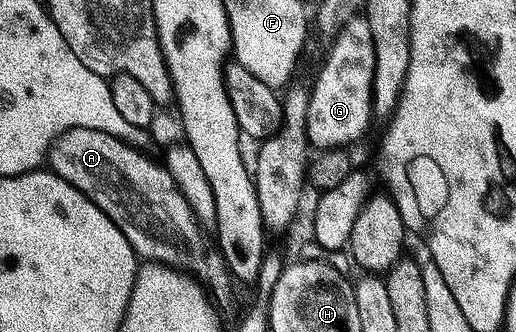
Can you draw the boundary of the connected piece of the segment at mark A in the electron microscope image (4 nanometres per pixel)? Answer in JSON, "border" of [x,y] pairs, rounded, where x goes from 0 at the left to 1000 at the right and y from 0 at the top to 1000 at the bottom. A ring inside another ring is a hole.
{"border":[[[143,389],[130,395],[101,440],[91,488],[99,524],[151,569],[151,581],[167,590],[184,623],[198,630],[198,642],[205,642],[205,654],[213,654],[213,666],[221,666],[221,678],[229,678],[273,783],[370,822],[399,858],[421,916],[438,910],[453,861],[440,786],[424,753],[403,756],[390,672],[324,503],[308,488],[302,494],[279,464],[287,461],[205,401],[190,401],[182,389]]]}

